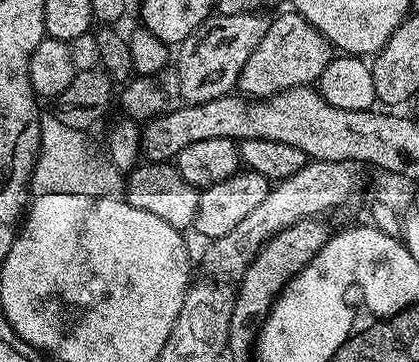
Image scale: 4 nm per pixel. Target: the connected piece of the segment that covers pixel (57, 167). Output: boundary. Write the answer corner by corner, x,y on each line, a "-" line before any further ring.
56,112
41,114
41,150
33,165
31,189
39,193
78,193
92,197
112,197
122,188
123,174
113,162
101,157
89,146
86,134
75,127
67,127
57,118

